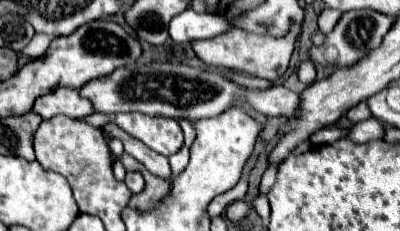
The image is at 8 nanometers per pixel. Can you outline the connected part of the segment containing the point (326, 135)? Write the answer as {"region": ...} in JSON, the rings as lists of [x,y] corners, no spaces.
{"region":[[[327,127],[327,129],[321,129],[317,133],[311,135],[311,143],[315,145],[331,145],[343,137],[349,135],[349,129],[341,129],[341,127]]]}

